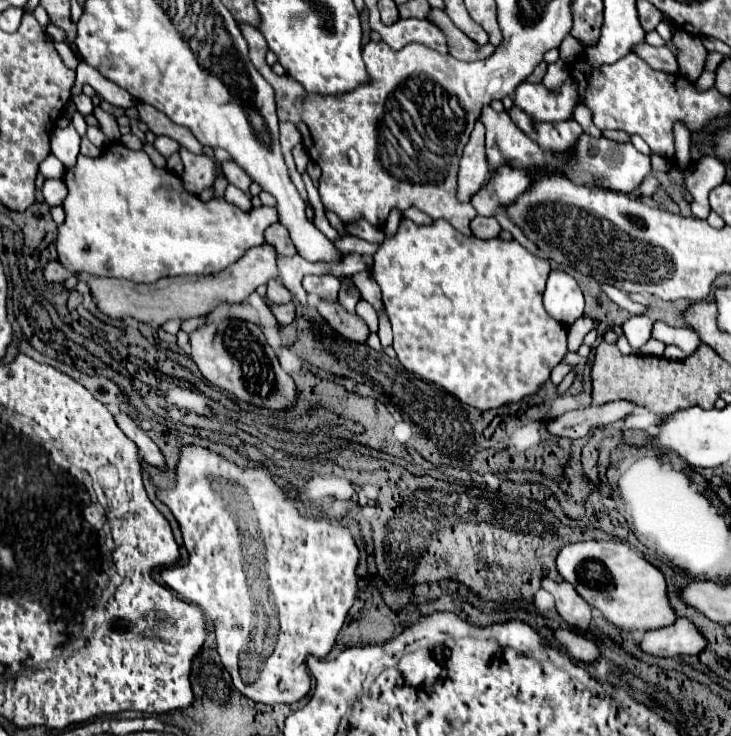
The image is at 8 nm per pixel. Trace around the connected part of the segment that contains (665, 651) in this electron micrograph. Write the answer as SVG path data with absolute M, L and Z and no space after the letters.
M676 619L672 625L646 631L638 641L640 651L654 657L680 657L696 655L704 649L704 639L688 619Z

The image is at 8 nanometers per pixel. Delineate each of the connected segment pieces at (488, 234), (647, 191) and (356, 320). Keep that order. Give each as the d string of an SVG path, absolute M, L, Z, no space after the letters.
M476 215L470 223L470 229L472 229L472 235L480 237L480 239L492 239L492 237L498 237L500 233L500 225L494 217L482 217L482 215Z
M648 175L642 183L640 183L640 187L638 187L638 193L640 195L644 195L644 197L652 197L654 195L654 191L660 187L660 181L654 177L654 175Z
M318 301L318 313L324 317L330 331L352 343L366 343L370 331L368 325L358 315L348 315L340 303Z

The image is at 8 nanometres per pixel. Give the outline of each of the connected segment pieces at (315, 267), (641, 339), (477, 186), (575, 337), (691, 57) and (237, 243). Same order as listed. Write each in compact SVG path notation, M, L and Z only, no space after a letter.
M300 255L294 257L278 257L278 267L280 267L280 276L277 281L288 291L292 291L292 295L300 301L300 293L302 293L302 277L304 275L324 275L328 273L326 263L310 263L306 259L302 259Z
M636 315L636 317L630 317L622 329L624 329L624 335L628 339L628 343L632 345L632 349L640 349L648 339L650 339L650 331L652 331L652 319L648 315Z
M478 121L470 141L464 147L464 155L460 159L460 171L458 171L458 199L470 201L474 193L478 193L488 179L488 163L484 153L484 123Z
M580 317L576 323L568 327L568 351L576 351L582 345L584 335L594 327L590 317Z
M676 31L672 37L672 43L678 47L678 65L680 65L680 75L686 75L688 81L698 79L704 67L706 59L706 49L702 45L702 39L696 35L688 35L686 31Z
M112 141L100 157L78 155L76 165L66 167L62 177L68 195L62 203L66 219L58 225L56 251L58 261L70 271L86 271L90 275L124 277L134 283L156 283L172 275L210 275L236 263L244 251L264 241L262 233L278 221L274 207L258 207L242 211L224 197L202 201L188 193L182 179L168 169L154 167L144 151L132 151L120 141Z

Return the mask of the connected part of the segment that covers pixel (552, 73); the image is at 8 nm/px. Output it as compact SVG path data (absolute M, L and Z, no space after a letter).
M556 61L552 65L548 65L548 73L544 75L542 79L542 85L550 91L558 91L564 83L566 83L566 77L568 77L568 69L566 69L566 63L564 61Z

